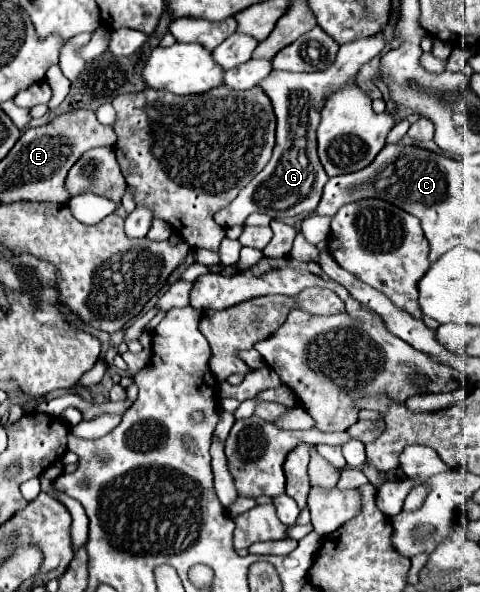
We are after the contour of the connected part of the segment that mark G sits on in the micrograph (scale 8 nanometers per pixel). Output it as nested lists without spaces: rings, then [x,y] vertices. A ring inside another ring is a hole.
[[[375,35],[371,39],[359,39],[347,45],[341,45],[335,63],[319,73],[287,73],[273,71],[259,87],[269,95],[275,115],[277,115],[277,145],[273,149],[273,157],[267,167],[257,173],[251,183],[241,191],[241,195],[225,209],[215,215],[215,221],[221,227],[243,225],[251,213],[265,213],[273,219],[287,219],[297,215],[311,215],[321,199],[323,187],[329,177],[325,177],[325,169],[317,157],[317,127],[319,127],[319,111],[323,103],[335,93],[341,91],[357,77],[359,69],[369,63],[375,55],[385,47],[383,35]]]

